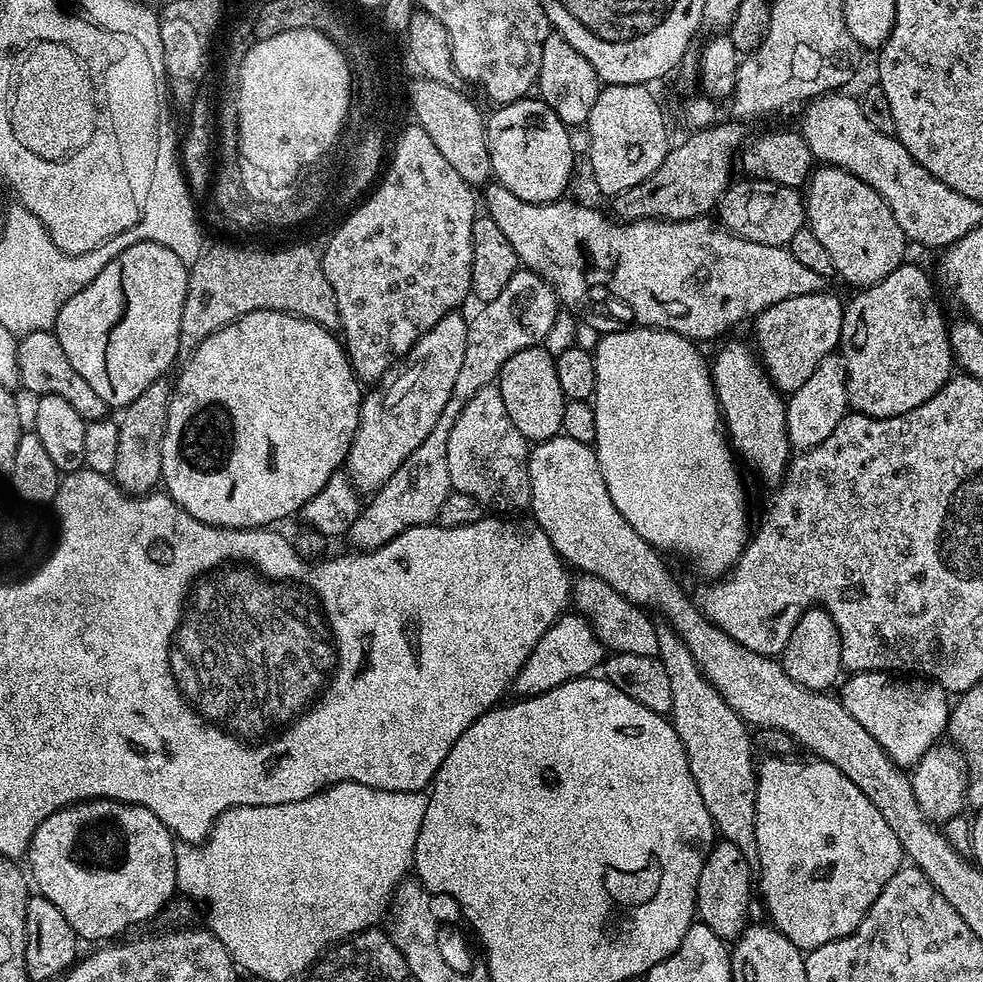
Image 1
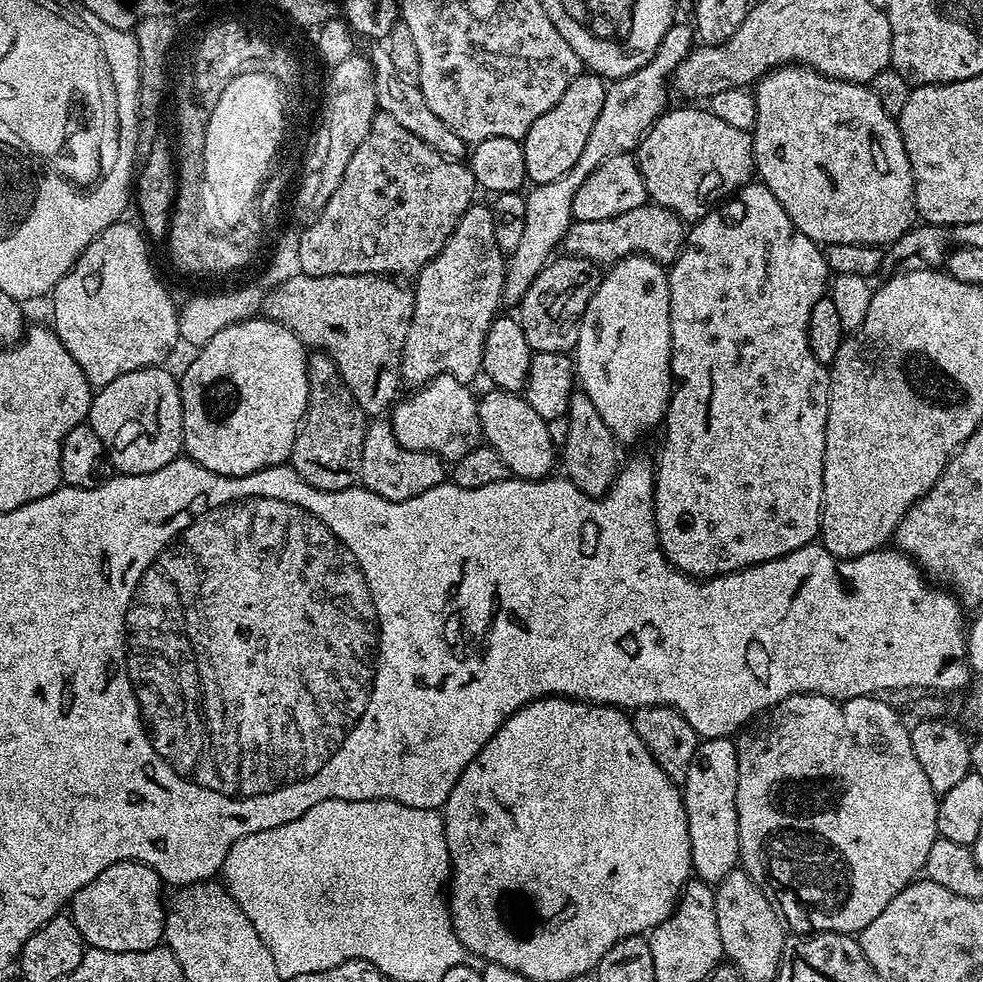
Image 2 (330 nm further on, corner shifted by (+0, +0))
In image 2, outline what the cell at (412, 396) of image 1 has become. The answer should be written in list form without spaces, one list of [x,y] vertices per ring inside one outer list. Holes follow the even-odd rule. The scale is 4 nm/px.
[[[473,203],[472,207],[462,214],[454,234],[442,246],[442,250],[422,269],[414,280],[414,314],[410,322],[410,334],[406,334],[406,346],[400,359],[400,379],[405,385],[419,386],[428,384],[439,376],[453,376],[465,382],[472,382],[481,375],[482,350],[486,334],[493,320],[498,315],[504,298],[504,269],[506,256],[498,250],[494,242],[494,222],[491,207]]]

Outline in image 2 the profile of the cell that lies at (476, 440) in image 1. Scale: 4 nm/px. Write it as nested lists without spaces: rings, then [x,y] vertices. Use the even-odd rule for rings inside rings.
[[[439,376],[428,384],[419,385],[413,391],[416,392],[413,396],[405,395],[390,412],[392,433],[396,441],[406,450],[432,452],[445,462],[462,458],[462,454],[470,454],[470,450],[481,447],[482,433],[478,418],[478,400],[475,395],[472,397],[472,392],[468,388],[471,387],[463,380],[453,376]]]

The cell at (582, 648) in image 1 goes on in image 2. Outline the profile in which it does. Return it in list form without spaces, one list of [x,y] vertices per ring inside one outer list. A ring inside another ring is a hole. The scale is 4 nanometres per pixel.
[[[749,182],[745,184],[739,192],[735,193],[735,200],[740,210],[740,216],[732,218],[716,212],[720,210],[709,210],[701,220],[695,221],[687,229],[683,249],[676,256],[674,263],[667,269],[668,289],[670,290],[670,338],[672,339],[672,378],[674,387],[672,389],[672,398],[668,401],[668,411],[665,412],[662,421],[664,445],[660,448],[660,461],[657,459],[654,464],[656,529],[660,539],[660,548],[664,551],[664,556],[668,559],[669,564],[679,568],[687,576],[697,578],[724,576],[727,572],[737,572],[743,568],[752,568],[762,562],[770,562],[774,558],[782,558],[802,546],[813,543],[820,535],[820,511],[822,510],[822,490],[824,489],[822,486],[822,470],[824,469],[824,451],[826,450],[826,414],[828,413],[830,382],[828,381],[828,368],[822,362],[818,362],[818,358],[814,358],[814,350],[810,350],[808,323],[810,322],[810,310],[814,306],[814,302],[818,302],[818,298],[822,298],[829,291],[830,273],[828,264],[824,260],[821,245],[815,244],[810,238],[806,238],[806,234],[802,234],[802,230],[798,230],[794,226],[794,222],[790,222],[790,214],[786,214],[786,210],[782,210],[782,202],[778,202],[778,198],[774,198],[774,194],[770,194],[770,190],[764,183]]]

